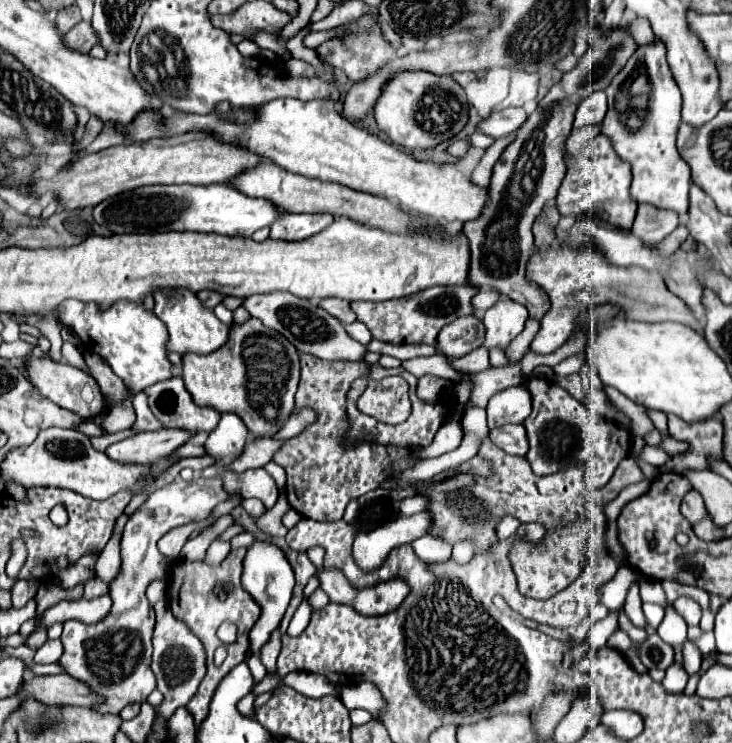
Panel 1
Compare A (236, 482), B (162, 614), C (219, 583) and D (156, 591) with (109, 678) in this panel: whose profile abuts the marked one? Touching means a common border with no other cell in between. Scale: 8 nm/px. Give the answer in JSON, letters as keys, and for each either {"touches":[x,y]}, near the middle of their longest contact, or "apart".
{"A":{"touches":[224,486]},"B":{"touches":[152,647]},"C":{"touches":[170,570]},"D":{"touches":[148,585]}}

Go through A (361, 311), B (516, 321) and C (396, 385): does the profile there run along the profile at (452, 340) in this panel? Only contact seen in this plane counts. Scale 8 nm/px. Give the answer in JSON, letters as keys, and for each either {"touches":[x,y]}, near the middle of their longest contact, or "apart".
{"A":{"touches":[449,323]},"B":{"touches":[485,329]},"C":"apart"}

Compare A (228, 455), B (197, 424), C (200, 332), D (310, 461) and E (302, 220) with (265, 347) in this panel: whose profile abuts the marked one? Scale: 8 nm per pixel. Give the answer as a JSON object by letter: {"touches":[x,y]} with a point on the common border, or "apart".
{"A":{"touches":[241,419]},"B":{"touches":[193,398]},"C":{"touches":[211,351]},"D":{"touches":[298,383]},"E":"apart"}

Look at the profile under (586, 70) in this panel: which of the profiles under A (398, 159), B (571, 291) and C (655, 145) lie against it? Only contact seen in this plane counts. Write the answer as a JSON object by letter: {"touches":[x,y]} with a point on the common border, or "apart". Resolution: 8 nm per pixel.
{"A":{"touches":[482,209]},"B":{"touches":[537,284]},"C":{"touches":[622,67]}}

